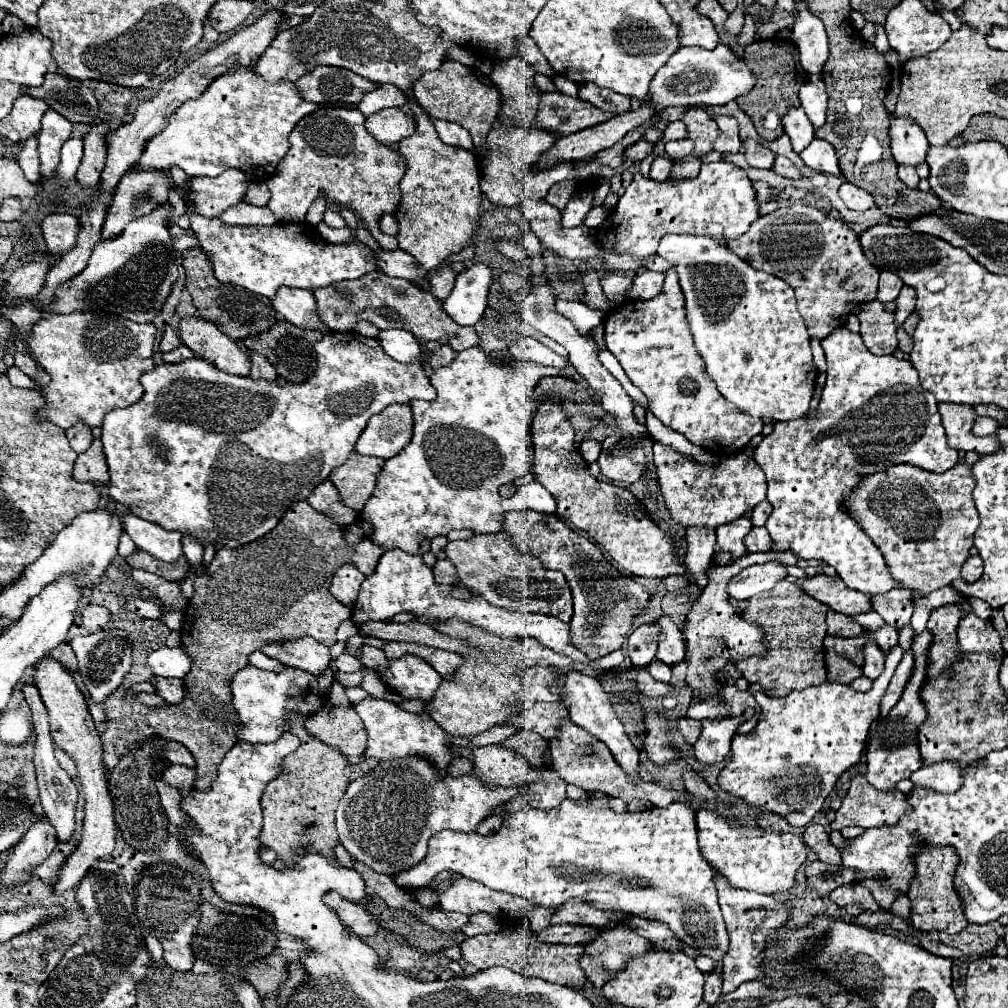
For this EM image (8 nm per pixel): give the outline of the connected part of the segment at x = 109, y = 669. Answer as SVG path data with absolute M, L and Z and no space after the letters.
M104 629L100 633L92 633L86 637L74 637L70 641L70 645L78 657L78 673L84 679L88 693L92 695L94 701L102 703L108 693L112 693L114 689L120 687L120 683L124 681L124 675L130 671L130 665L132 665L130 643L126 639L122 639L118 635L118 631Z

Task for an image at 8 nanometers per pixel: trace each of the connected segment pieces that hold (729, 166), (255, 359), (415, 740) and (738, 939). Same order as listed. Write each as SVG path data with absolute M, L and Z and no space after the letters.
M702 163L700 175L692 179L666 179L662 183L634 173L632 183L620 197L614 215L600 229L594 229L594 241L602 249L598 257L602 275L606 273L636 273L644 259L656 253L658 241L668 233L692 233L718 241L744 235L752 221L760 217L760 205L746 171L734 163Z
M250 353L250 359L252 359L252 379L264 379L264 381L278 381L278 373L276 369L262 357L262 355L256 355L256 353Z
M366 695L362 701L358 701L354 705L354 711L360 715L360 719L366 725L368 731L368 749L362 757L356 759L348 759L350 763L364 763L368 759L376 759L380 761L388 761L388 759L402 759L402 757L424 757L428 759L440 773L444 773L444 767L448 767L454 759L450 745L458 745L468 747L469 741L462 737L452 737L448 733L444 733L440 729L440 725L430 719L428 715L414 715L408 711L402 711L396 703L390 703L386 699L378 699L378 697L370 697Z
M714 871L714 885L718 889L720 909L730 937L730 949L724 955L724 983L722 983L722 993L718 997L718 1003L722 1003L724 995L738 989L742 983L758 977L760 973L758 967L764 961L764 945L768 941L768 933L786 921L788 911L772 895L760 895L754 891L732 887L728 879L724 879L724 875L720 875L718 871Z

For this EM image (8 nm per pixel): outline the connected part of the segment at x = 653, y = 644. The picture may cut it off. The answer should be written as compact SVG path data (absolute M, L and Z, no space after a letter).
M640 625L628 635L628 657L632 663L640 663L640 667L648 665L658 649L658 627L656 625Z

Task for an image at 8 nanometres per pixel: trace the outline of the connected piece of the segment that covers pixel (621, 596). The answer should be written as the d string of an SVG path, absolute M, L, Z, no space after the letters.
M536 511L506 513L502 519L502 533L510 533L508 537L512 543L520 551L538 557L546 569L556 569L566 575L574 595L570 633L572 643L580 651L584 651L588 657L600 657L622 647L632 627L632 617L638 615L650 599L650 593L642 585L612 569L612 565L592 541L582 539L574 529L570 531L570 527L556 519L556 515L544 515Z

